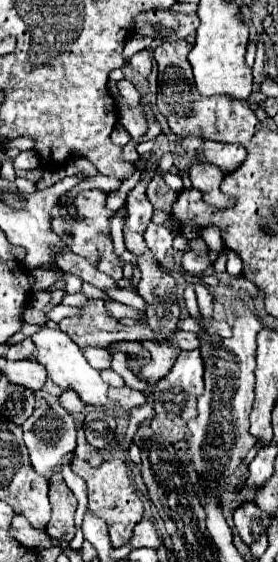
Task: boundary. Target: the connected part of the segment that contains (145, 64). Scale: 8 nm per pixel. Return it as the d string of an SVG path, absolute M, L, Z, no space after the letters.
M141 50L141 52L137 52L131 60L129 60L131 64L133 64L133 70L135 72L139 72L141 76L149 76L151 74L151 56L149 56L149 52L147 50Z

